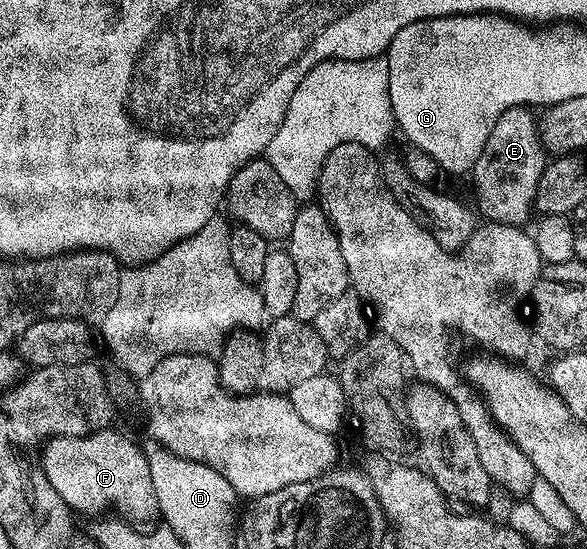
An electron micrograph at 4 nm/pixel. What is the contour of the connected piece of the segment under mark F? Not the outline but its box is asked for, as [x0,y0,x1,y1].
[40,430,160,525]

